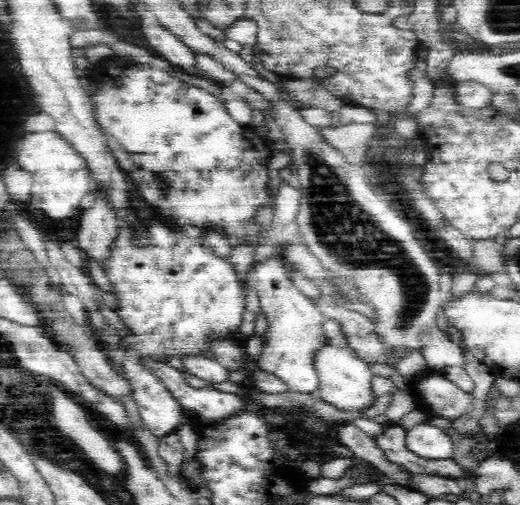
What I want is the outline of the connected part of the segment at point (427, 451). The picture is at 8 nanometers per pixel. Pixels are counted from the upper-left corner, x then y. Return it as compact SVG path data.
M418 423L407 430L407 446L420 456L436 459L452 458L454 441L452 437L432 423Z

